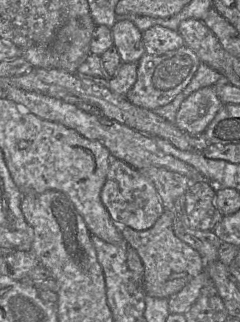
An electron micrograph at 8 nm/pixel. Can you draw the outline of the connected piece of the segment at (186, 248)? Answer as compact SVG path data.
M164 211L147 230L137 231L128 226L119 227L127 244L136 251L143 263L146 295L168 299L205 269L200 254L174 234L169 211Z

